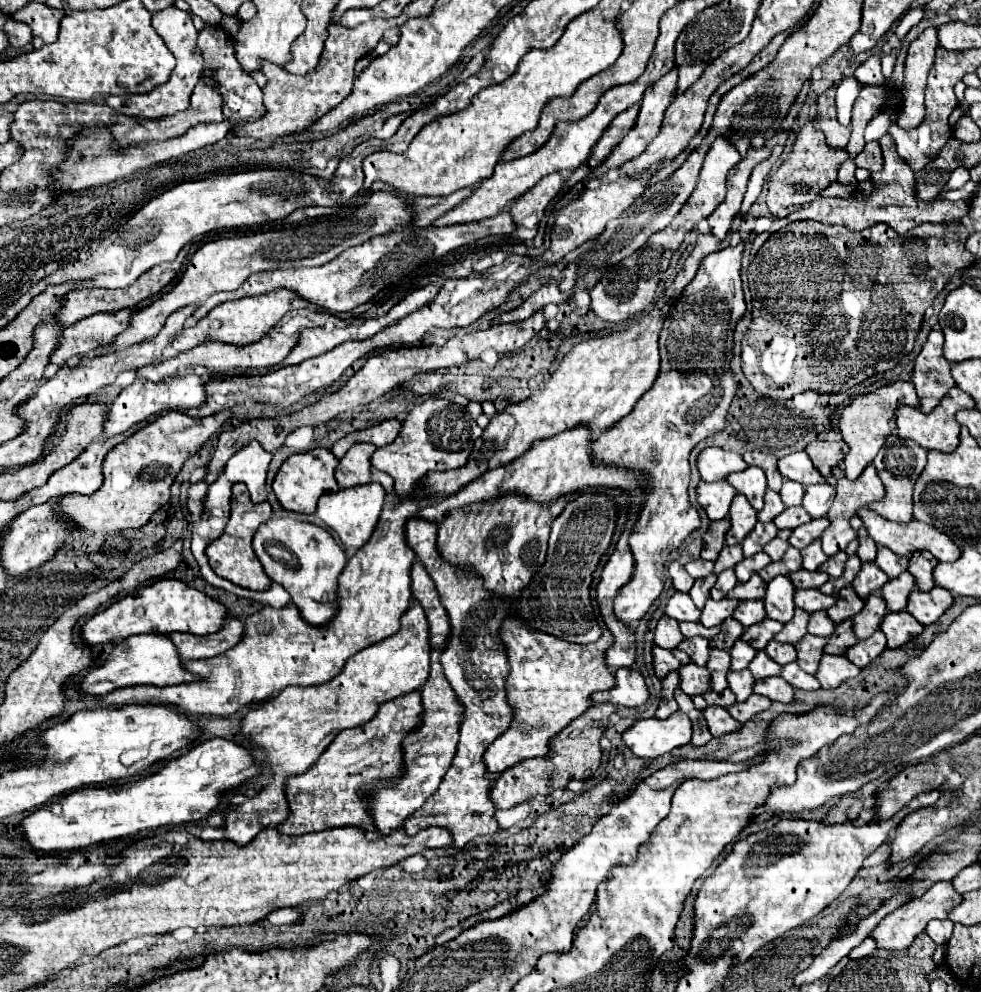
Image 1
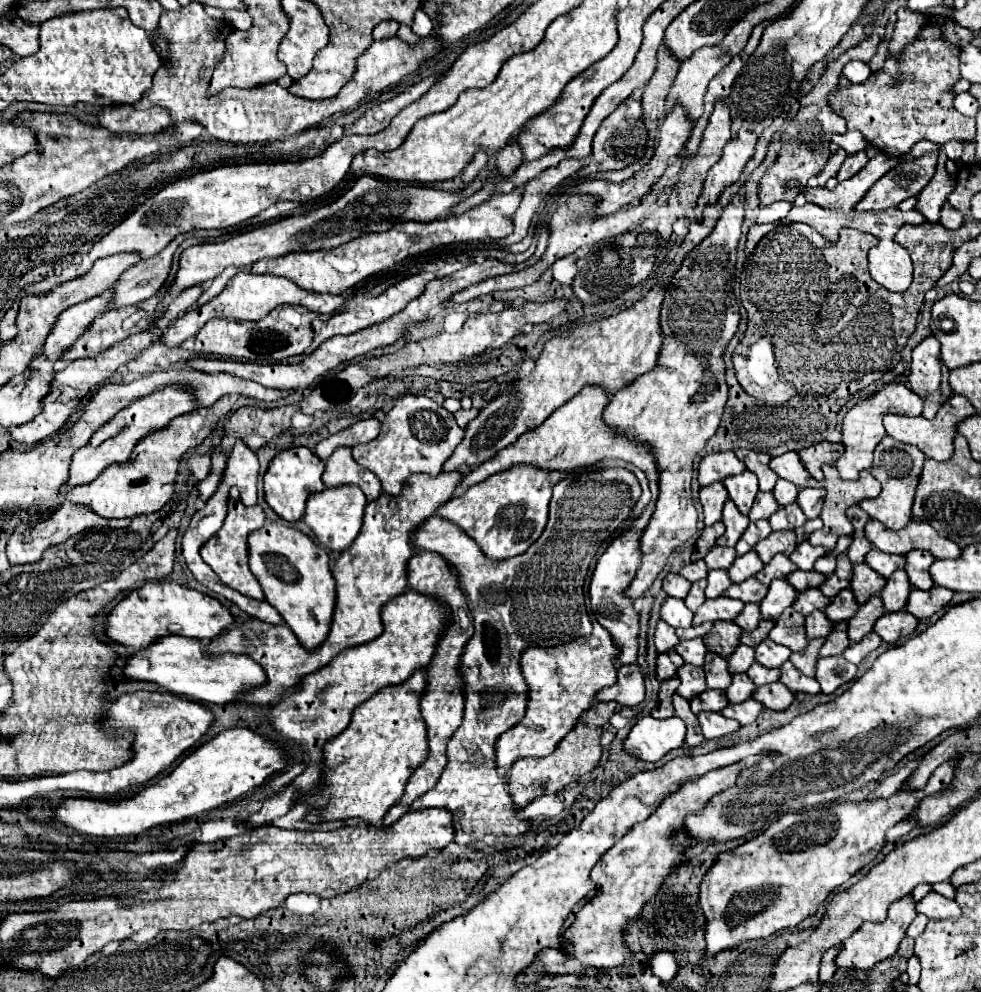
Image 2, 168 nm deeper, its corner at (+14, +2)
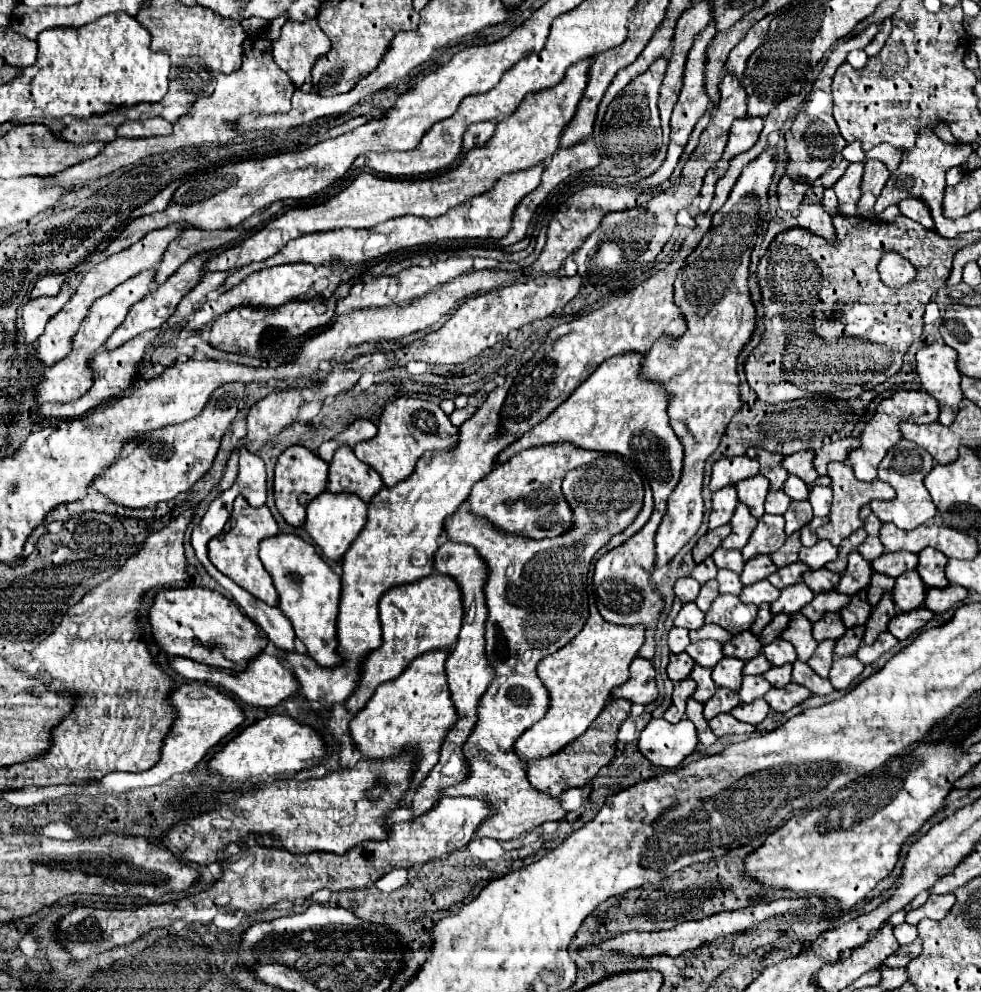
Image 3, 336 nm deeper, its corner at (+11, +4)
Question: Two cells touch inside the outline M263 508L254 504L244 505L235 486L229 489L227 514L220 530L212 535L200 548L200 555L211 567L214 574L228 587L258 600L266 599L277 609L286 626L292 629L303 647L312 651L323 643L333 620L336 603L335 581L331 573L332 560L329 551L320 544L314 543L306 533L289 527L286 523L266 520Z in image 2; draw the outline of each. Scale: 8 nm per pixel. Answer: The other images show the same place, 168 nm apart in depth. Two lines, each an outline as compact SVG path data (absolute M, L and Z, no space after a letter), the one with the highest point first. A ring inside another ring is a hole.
M235 486L229 489L227 500L227 514L224 519L224 524L220 526L220 530L212 535L205 545L200 548L200 555L205 563L211 567L214 574L228 587L235 591L247 595L258 600L264 600L264 592L260 587L260 583L249 568L249 555L247 537L253 531L259 530L264 526L267 517L264 514L263 508L254 504L251 506L244 505L239 496L239 490Z
M265 520L264 526L247 537L249 568L260 583L266 602L277 609L286 626L292 629L303 647L312 651L323 643L333 620L336 603L335 581L331 573L329 551L314 543L306 533L289 527L286 523Z

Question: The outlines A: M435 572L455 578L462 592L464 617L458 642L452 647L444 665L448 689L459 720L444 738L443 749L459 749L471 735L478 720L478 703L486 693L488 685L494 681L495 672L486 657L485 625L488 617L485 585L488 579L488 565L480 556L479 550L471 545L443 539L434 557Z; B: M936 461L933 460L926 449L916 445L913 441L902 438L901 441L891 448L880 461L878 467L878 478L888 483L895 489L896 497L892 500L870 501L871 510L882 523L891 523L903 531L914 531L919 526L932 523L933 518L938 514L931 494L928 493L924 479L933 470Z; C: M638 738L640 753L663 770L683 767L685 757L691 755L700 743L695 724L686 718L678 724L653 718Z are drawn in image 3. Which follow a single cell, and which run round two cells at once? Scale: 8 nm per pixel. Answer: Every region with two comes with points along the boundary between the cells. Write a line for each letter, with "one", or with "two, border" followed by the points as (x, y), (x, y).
A: one
B: one
C: one

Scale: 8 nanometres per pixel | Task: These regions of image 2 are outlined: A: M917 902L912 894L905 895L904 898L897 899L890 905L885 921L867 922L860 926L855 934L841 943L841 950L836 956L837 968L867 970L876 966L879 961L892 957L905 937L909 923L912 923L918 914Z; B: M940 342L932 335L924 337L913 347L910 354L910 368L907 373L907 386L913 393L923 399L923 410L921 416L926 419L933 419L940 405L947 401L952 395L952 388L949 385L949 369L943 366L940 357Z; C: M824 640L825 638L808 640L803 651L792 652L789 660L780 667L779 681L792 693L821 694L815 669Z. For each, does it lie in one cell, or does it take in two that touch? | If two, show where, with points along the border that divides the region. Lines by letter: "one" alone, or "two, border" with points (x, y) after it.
A: one
B: one
C: two, border (788, 660), (802, 674), (814, 677)

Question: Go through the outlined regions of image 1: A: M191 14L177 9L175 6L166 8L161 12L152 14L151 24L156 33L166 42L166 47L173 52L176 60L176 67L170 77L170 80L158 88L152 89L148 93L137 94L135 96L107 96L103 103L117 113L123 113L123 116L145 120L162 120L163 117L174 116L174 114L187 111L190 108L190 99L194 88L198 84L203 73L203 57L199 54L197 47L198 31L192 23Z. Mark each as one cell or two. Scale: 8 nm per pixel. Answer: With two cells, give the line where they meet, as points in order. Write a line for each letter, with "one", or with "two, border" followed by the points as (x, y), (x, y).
A: one

